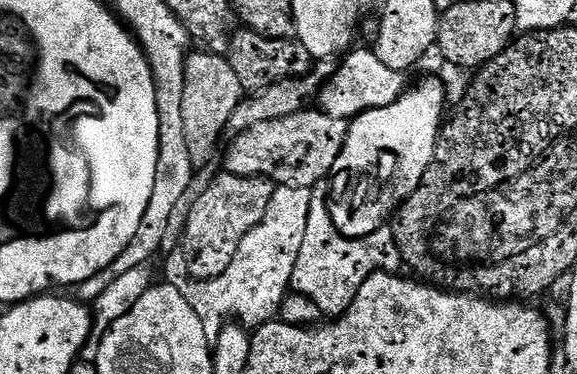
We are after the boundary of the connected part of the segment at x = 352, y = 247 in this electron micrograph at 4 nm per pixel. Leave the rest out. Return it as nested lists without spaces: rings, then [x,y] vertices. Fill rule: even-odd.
[[[312,221],[306,233],[308,259],[310,255],[310,264],[307,265],[306,271],[310,274],[310,287],[306,287],[302,277],[295,278],[292,287],[304,297],[312,297],[312,301],[320,305],[323,316],[343,315],[352,305],[352,301],[356,301],[356,293],[360,293],[360,285],[364,285],[368,277],[372,277],[378,271],[394,273],[403,266],[402,254],[394,240],[394,232],[389,226],[359,239],[347,239],[339,233],[334,223]]]

